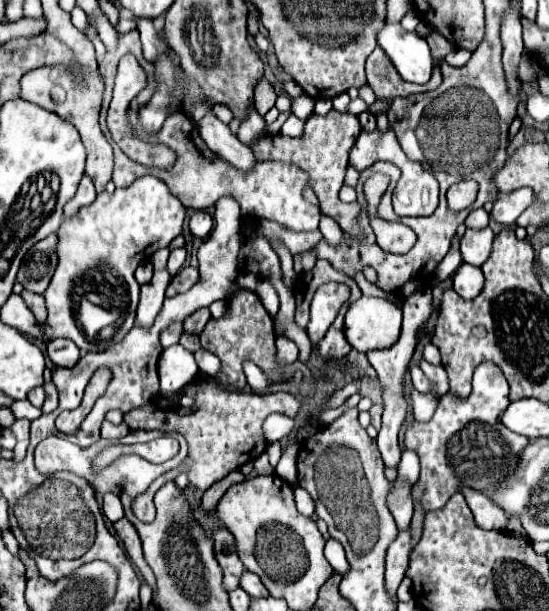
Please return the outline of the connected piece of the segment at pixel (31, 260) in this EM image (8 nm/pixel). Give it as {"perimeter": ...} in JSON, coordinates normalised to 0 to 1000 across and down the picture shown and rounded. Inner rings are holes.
{"perimeter":[[[91,383],[51,409],[33,442],[33,462],[55,478],[80,481],[102,442],[102,429],[102,383]]]}

